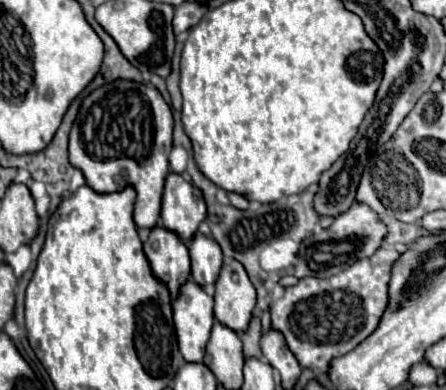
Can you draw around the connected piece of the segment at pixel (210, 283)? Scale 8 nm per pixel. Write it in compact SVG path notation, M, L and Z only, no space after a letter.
M199 232L189 242L189 256L191 256L191 276L193 280L205 288L213 290L219 272L223 268L223 254L213 238L201 236Z

